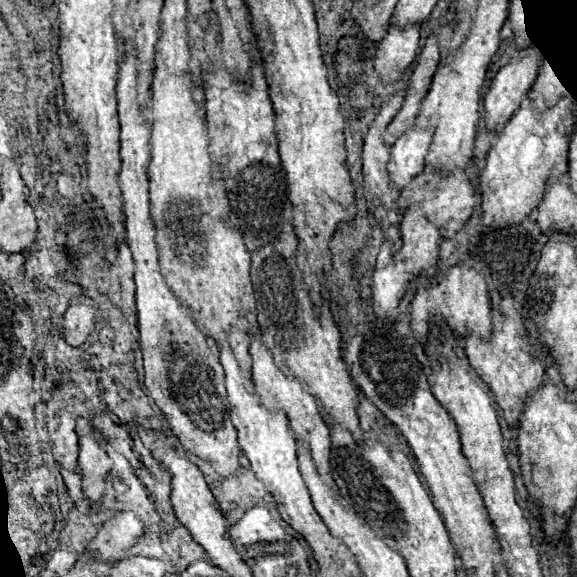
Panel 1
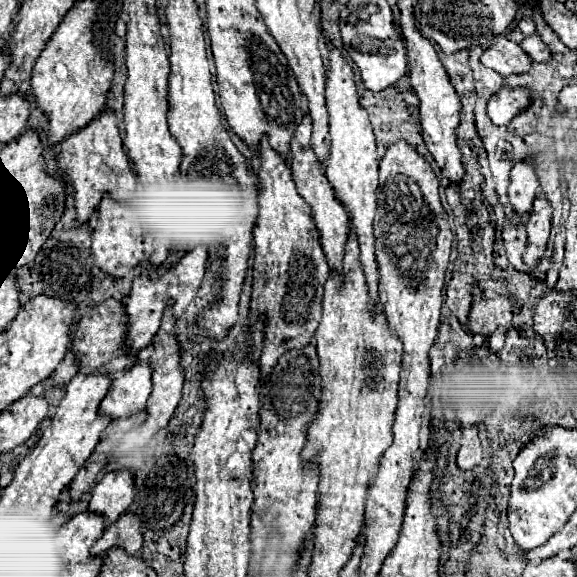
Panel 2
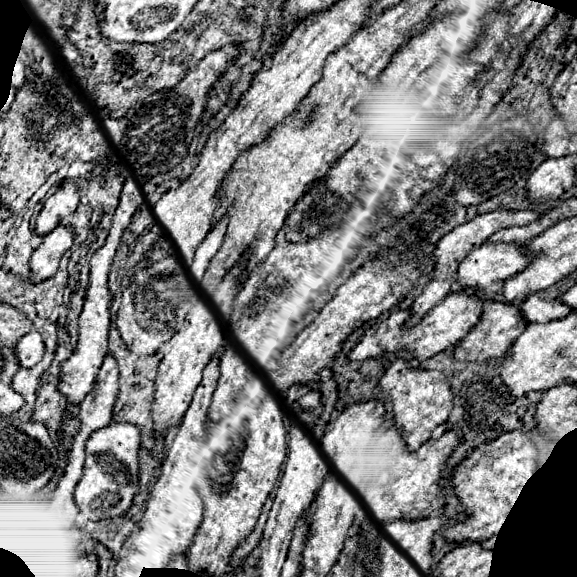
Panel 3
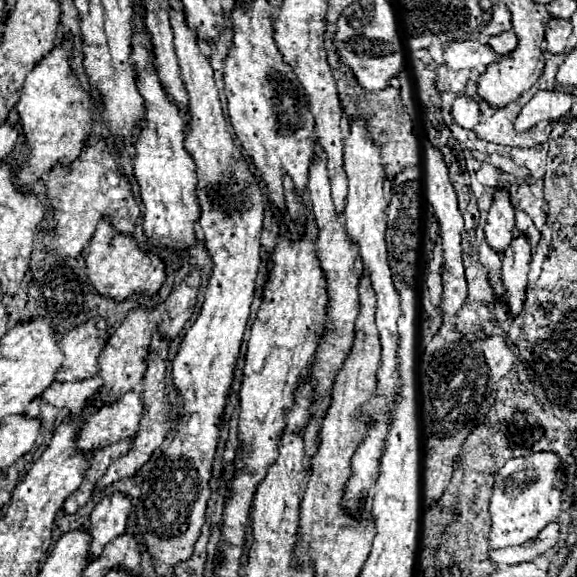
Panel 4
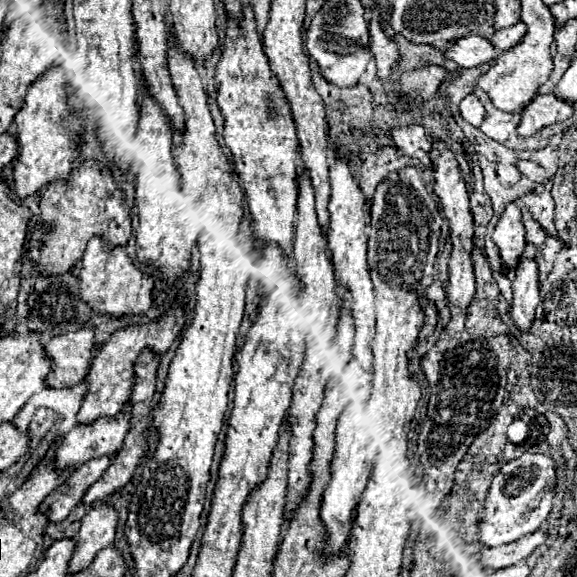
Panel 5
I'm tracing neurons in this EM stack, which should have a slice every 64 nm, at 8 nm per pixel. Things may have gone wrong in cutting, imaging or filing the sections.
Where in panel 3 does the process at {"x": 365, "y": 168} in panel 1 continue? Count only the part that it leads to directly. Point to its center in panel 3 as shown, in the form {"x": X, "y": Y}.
{"x": 451, "y": 249}

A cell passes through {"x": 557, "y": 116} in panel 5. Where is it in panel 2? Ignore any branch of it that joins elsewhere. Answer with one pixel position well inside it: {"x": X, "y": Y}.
{"x": 576, "y": 97}

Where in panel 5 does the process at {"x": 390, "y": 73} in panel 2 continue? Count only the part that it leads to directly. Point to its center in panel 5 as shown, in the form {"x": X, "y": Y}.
{"x": 338, "y": 38}

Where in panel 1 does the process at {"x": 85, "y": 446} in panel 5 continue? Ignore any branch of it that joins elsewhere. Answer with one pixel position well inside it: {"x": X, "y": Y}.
{"x": 406, "y": 160}

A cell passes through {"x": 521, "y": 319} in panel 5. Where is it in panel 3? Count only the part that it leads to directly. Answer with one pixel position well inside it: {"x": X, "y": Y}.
{"x": 64, "y": 201}

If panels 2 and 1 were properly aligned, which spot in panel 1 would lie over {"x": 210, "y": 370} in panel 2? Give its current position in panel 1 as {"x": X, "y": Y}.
{"x": 341, "y": 188}

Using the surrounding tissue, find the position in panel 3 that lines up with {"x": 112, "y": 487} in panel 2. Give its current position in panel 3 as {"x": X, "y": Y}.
{"x": 537, "y": 193}

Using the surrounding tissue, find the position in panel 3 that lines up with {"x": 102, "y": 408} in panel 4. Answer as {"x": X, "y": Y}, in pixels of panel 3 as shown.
{"x": 513, "y": 275}

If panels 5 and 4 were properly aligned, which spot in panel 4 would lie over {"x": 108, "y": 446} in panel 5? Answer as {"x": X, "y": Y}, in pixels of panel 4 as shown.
{"x": 112, "y": 442}

